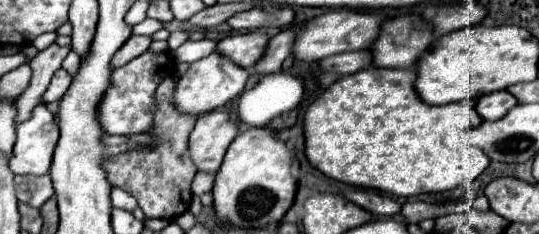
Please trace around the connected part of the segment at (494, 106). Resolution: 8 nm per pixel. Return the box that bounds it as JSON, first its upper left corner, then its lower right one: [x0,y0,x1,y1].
[477,91,517,121]

